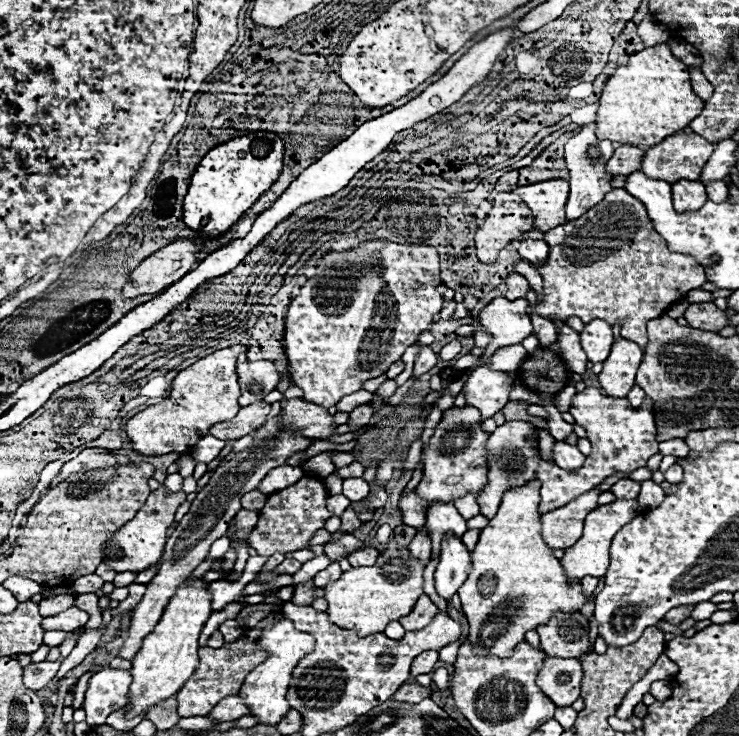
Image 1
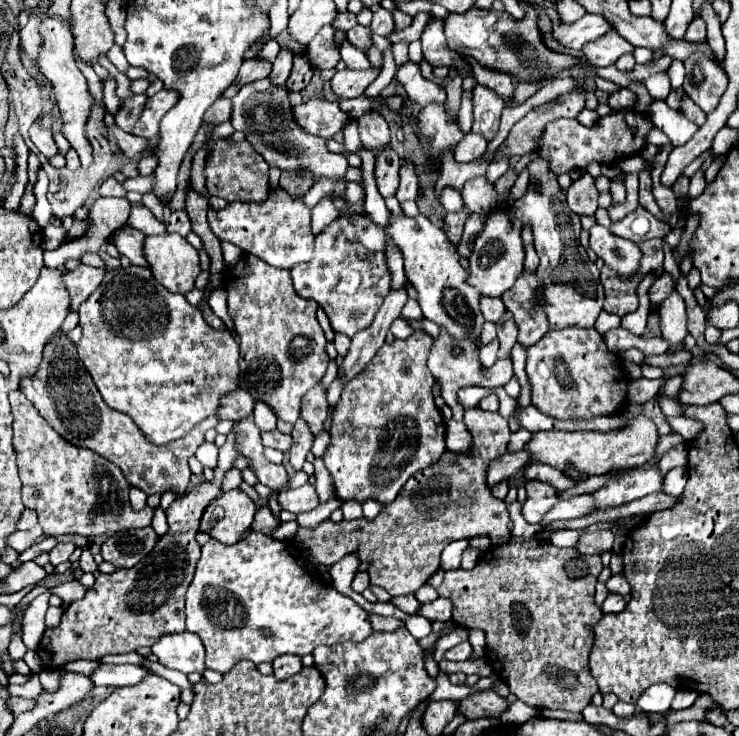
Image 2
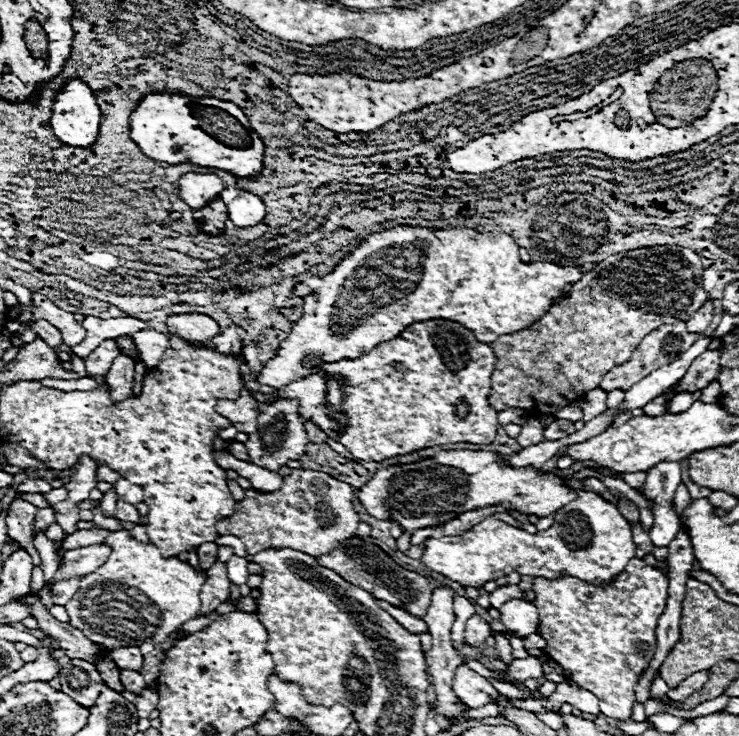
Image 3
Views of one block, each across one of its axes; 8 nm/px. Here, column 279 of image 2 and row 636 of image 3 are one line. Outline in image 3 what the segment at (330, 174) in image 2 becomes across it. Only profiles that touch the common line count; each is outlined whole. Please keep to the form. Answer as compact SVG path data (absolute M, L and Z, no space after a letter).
M110 530L102 544L112 550L108 562L96 572L80 578L78 592L66 604L70 624L82 630L86 638L104 650L112 650L114 646L140 646L142 642L158 644L176 632L186 620L196 616L200 608L200 590L206 582L204 572L194 572L188 562L180 562L178 558L162 558L156 546L136 542L130 538L128 530Z

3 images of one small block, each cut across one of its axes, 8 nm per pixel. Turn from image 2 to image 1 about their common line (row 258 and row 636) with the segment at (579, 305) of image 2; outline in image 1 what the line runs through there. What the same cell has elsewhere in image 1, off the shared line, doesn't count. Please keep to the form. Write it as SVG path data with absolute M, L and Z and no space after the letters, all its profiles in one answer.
M554 614L546 626L538 626L540 646L548 656L580 658L592 650L588 620L580 614Z

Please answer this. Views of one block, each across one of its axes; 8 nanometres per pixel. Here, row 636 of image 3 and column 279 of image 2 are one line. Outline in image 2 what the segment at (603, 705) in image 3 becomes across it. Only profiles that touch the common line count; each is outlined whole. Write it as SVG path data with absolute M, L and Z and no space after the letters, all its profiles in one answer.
M252 532L246 540L240 540L238 544L232 544L232 546L226 546L226 544L214 540L214 538L210 538L202 546L202 558L200 558L200 562L196 566L194 580L192 580L192 584L188 586L188 592L186 592L186 630L196 632L202 638L204 648L206 648L206 668L216 670L220 674L228 672L238 660L252 660L254 664L260 664L260 662L272 662L276 656L282 656L282 654L304 656L304 654L310 654L320 644L332 646L332 644L340 644L340 642L348 642L348 640L362 642L362 640L366 640L372 634L372 626L368 622L368 612L362 610L354 600L350 600L350 598L342 596L340 592L336 592L332 584L324 582L320 578L316 566L312 562L308 562L308 556L300 548L296 548L294 544L288 544L288 542L272 540L270 536L258 534L258 532Z

